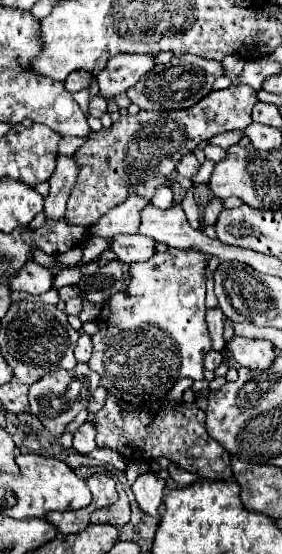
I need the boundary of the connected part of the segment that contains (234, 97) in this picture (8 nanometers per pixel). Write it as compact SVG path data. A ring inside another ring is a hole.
M244 84L230 86L226 90L212 90L204 100L194 104L186 110L140 110L136 116L122 116L118 122L112 124L112 128L102 128L100 132L92 132L86 142L76 150L76 158L80 160L80 176L78 182L70 194L68 208L66 208L66 220L68 224L78 226L94 226L100 216L104 216L110 208L122 204L128 194L138 194L150 200L154 196L154 190L158 186L170 186L166 180L174 166L180 162L180 158L188 152L192 152L200 142L228 130L242 130L248 124L252 124L252 106L258 102L256 90L248 88Z

